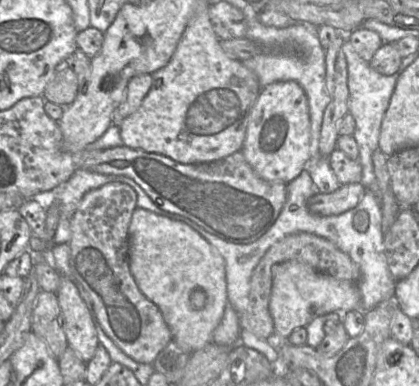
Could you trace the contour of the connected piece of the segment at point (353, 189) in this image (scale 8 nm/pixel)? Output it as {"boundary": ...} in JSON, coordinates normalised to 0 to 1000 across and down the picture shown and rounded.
{"boundary":[[[862,474],[819,477],[792,500],[745,505],[735,518],[735,539],[757,557],[807,557],[847,539],[874,492]]]}

